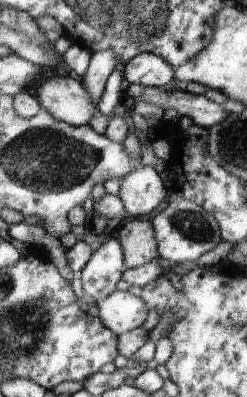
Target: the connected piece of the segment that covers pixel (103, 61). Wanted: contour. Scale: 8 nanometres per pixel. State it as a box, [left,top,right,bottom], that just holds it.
[79,51,120,105]

